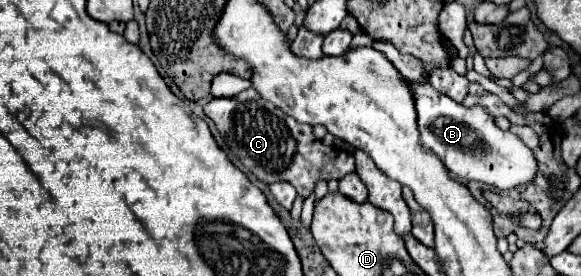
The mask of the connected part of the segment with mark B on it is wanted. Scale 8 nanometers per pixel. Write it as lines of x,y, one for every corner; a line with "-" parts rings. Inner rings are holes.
412,83
412,89
416,95
420,141
434,151
454,175
468,181
482,181
494,189
522,187
536,177
538,163
534,151
530,151
514,133
502,131
484,107
464,107
436,91
430,83

